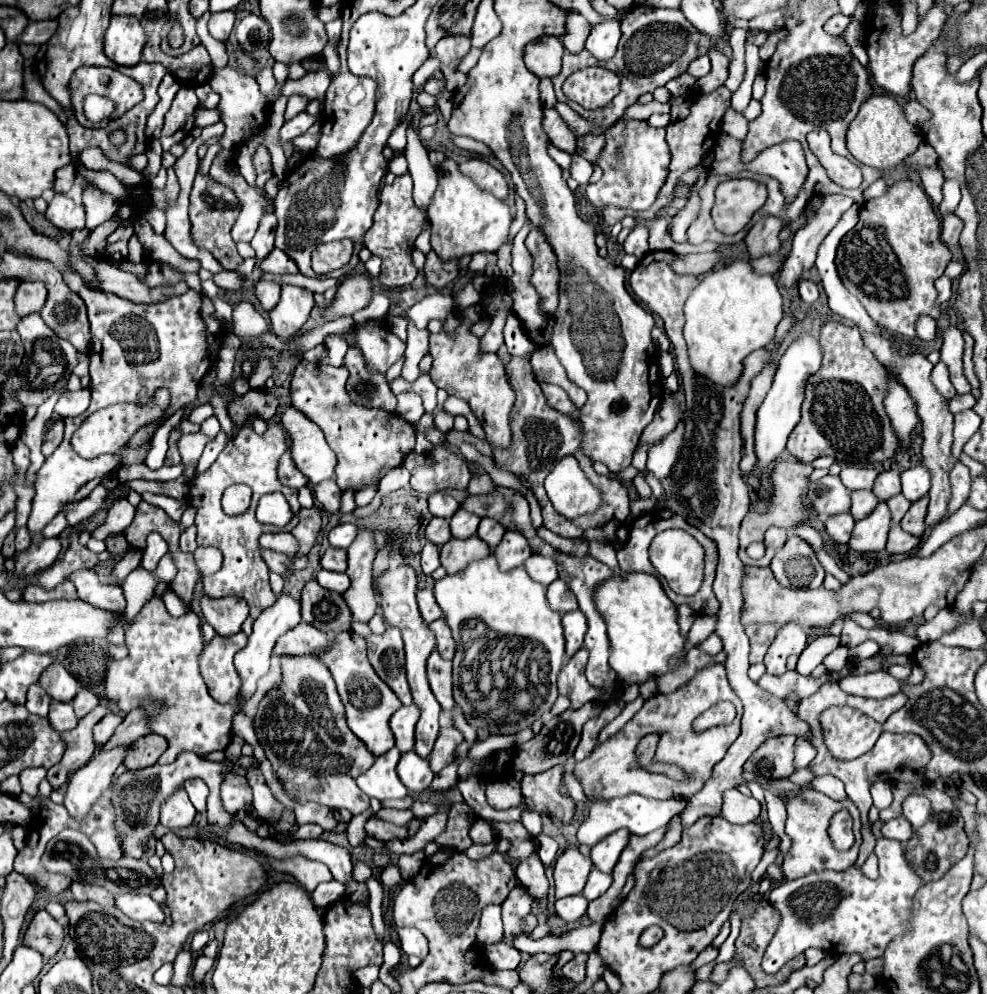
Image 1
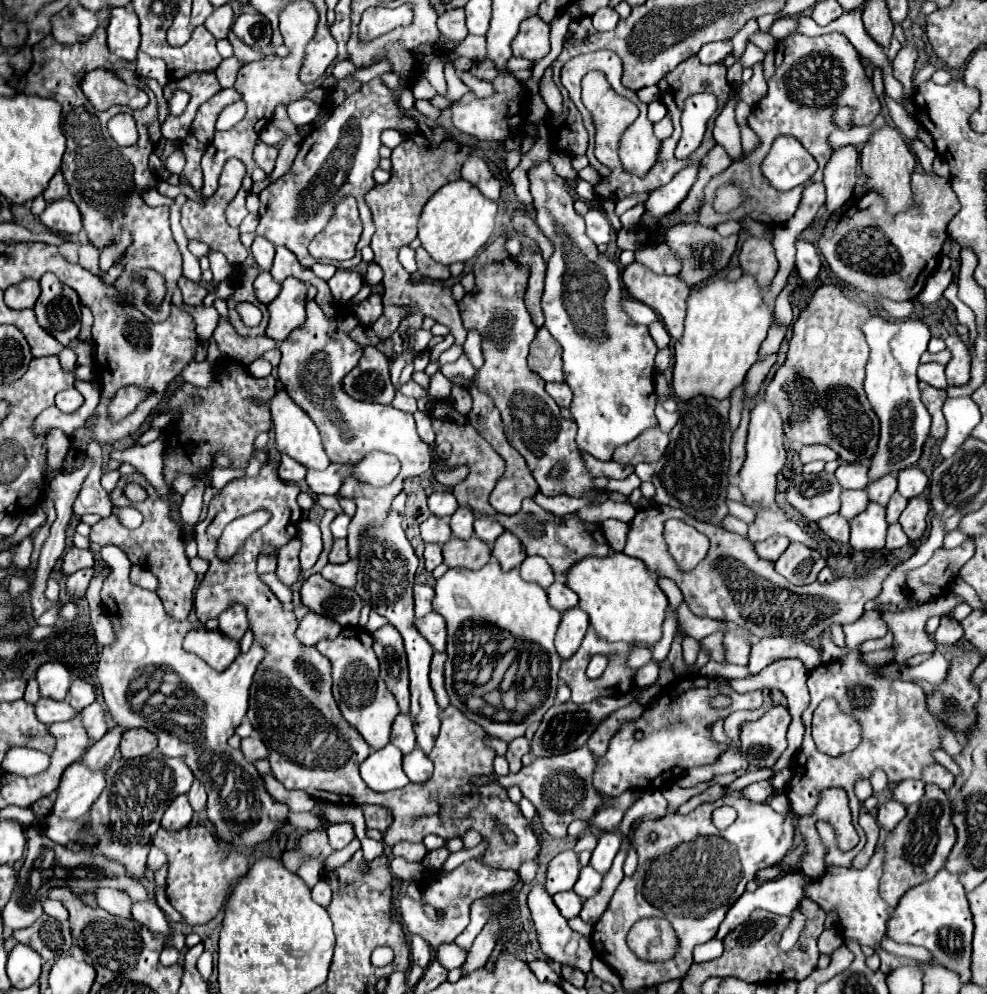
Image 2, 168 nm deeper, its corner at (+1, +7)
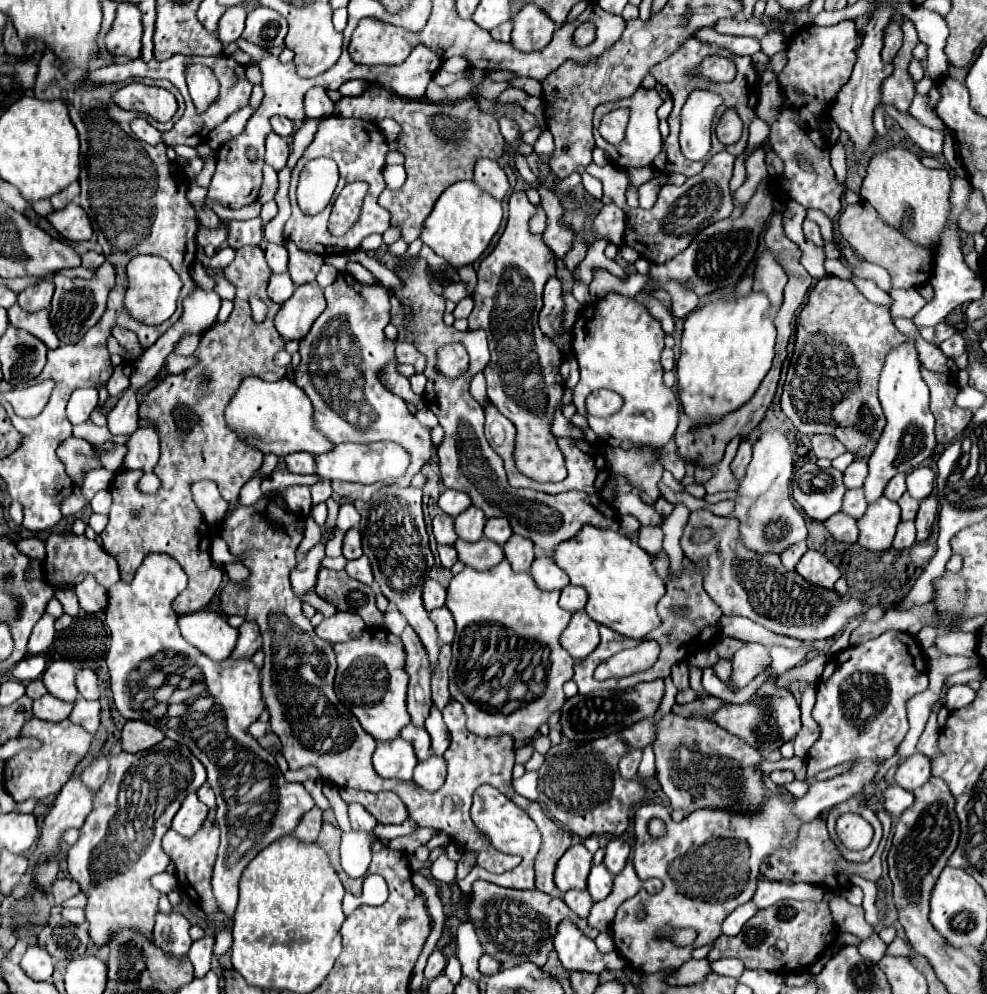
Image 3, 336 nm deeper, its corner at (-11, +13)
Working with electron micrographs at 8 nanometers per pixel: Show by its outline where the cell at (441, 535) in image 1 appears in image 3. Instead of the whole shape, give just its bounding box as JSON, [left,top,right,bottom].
[432,513,458,545]

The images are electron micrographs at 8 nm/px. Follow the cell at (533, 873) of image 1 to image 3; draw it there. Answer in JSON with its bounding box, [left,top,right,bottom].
[554,919,626,973]

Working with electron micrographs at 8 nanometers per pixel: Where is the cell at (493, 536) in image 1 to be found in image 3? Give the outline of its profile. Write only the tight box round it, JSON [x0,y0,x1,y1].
[484,517,512,545]

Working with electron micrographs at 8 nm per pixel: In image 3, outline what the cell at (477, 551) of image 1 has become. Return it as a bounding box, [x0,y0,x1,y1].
[454,537,504,571]

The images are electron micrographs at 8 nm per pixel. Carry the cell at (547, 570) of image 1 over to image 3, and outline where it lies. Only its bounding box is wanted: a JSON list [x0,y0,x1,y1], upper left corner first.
[530,555,570,591]

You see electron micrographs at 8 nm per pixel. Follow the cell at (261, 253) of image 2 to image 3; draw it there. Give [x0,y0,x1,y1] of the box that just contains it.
[266,243,288,273]

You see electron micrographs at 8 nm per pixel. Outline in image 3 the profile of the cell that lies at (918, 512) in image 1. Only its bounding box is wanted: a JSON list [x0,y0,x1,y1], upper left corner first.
[916,495,938,541]

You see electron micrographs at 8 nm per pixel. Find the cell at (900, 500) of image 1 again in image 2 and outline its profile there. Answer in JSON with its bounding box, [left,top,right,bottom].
[886,493,908,523]

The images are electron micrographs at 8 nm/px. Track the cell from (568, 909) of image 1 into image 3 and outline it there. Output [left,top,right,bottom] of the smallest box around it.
[564,889,594,919]

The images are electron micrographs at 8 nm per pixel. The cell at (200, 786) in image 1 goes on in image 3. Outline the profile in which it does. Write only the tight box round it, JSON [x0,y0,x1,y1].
[198,783,216,809]

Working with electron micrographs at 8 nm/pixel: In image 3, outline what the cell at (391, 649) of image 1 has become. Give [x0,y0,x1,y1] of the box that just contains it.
[400,625,432,725]

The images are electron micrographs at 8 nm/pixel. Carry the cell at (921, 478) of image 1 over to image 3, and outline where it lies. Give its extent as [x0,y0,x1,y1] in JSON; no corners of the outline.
[906,467,936,501]

